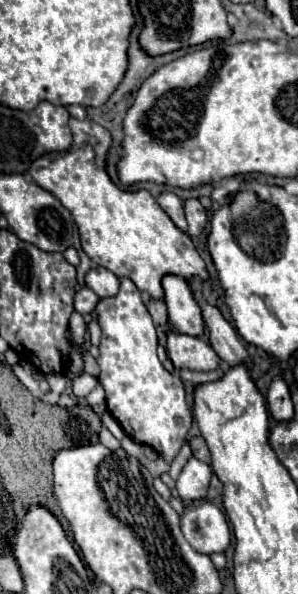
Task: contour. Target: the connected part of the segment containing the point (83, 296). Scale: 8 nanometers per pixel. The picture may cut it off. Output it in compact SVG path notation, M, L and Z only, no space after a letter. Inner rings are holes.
M83 286L83 288L75 294L75 310L81 312L81 314L93 312L99 300L101 300L101 298L99 298L89 286Z

